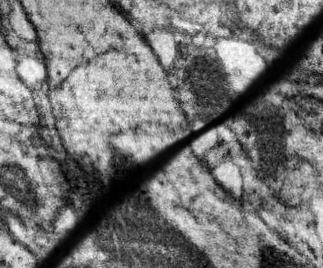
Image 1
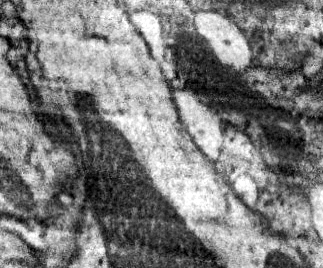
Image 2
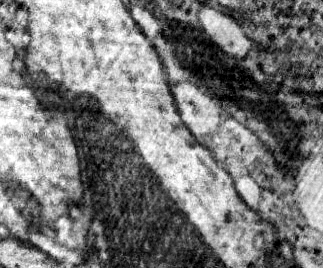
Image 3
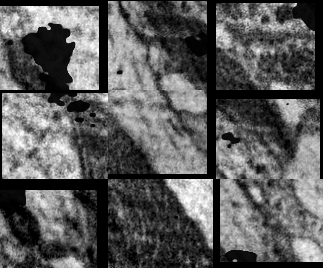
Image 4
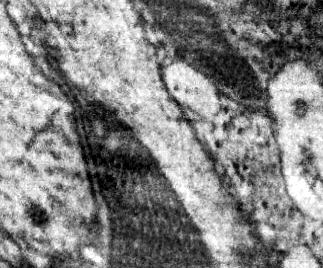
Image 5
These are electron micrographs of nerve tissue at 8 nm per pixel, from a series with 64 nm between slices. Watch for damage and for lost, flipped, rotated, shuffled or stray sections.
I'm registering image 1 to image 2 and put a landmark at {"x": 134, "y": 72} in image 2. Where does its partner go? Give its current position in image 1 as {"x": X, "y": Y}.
{"x": 143, "y": 80}

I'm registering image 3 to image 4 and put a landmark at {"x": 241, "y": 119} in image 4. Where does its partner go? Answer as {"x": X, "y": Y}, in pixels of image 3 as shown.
{"x": 244, "y": 110}

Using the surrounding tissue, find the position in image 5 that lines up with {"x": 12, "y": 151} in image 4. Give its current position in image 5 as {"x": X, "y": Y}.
{"x": 11, "y": 147}

